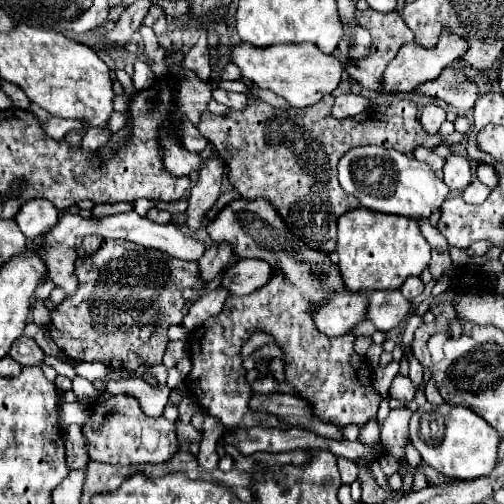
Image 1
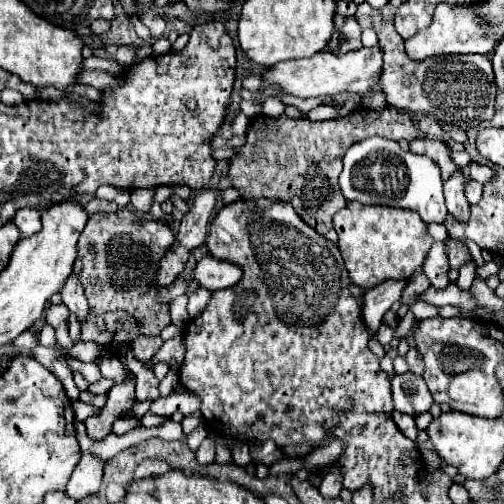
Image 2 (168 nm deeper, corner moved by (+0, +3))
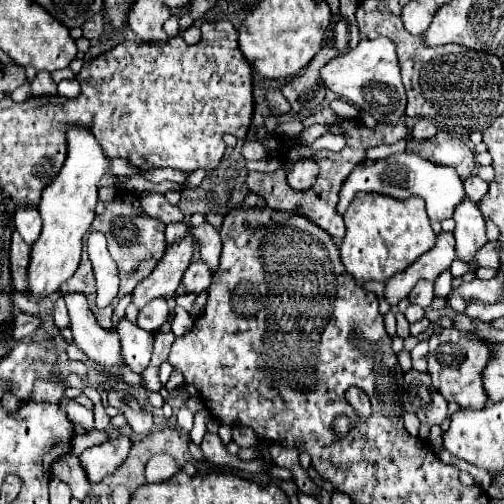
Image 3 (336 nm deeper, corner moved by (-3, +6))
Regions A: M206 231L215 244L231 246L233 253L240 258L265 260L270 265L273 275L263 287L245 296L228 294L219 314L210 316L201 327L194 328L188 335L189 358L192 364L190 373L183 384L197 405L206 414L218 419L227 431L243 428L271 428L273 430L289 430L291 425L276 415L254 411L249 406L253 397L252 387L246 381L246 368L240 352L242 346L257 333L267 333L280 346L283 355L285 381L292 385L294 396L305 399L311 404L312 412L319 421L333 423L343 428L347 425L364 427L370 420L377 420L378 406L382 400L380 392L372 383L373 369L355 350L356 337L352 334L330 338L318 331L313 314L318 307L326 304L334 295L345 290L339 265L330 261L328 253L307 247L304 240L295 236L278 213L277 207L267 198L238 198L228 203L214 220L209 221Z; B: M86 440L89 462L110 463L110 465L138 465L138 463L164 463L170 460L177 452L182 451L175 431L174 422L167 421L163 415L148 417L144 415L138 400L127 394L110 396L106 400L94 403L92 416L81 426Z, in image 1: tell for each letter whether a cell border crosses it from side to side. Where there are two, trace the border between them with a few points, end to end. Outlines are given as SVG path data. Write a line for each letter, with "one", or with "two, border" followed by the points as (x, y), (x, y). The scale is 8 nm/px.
A: one
B: one

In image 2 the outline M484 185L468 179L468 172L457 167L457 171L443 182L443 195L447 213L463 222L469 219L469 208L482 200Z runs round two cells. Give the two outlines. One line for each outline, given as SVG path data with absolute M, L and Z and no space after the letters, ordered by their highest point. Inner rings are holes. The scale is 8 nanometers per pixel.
M457 167L457 171L454 171L454 174L443 182L443 195L447 213L463 222L469 219L469 208L471 206L465 196L466 181L468 181L467 170Z
M468 179L465 184L465 196L471 205L478 204L482 200L484 185L475 180Z

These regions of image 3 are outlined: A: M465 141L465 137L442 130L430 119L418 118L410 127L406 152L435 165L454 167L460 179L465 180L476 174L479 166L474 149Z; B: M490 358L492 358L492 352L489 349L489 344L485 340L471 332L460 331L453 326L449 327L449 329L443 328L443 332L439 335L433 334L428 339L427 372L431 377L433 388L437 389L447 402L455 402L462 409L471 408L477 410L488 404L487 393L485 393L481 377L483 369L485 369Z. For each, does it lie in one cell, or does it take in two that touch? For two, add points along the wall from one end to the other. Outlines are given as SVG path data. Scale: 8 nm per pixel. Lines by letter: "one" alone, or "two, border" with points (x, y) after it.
A: two, border (439, 129), (424, 140), (415, 141), (409, 139)
B: one

